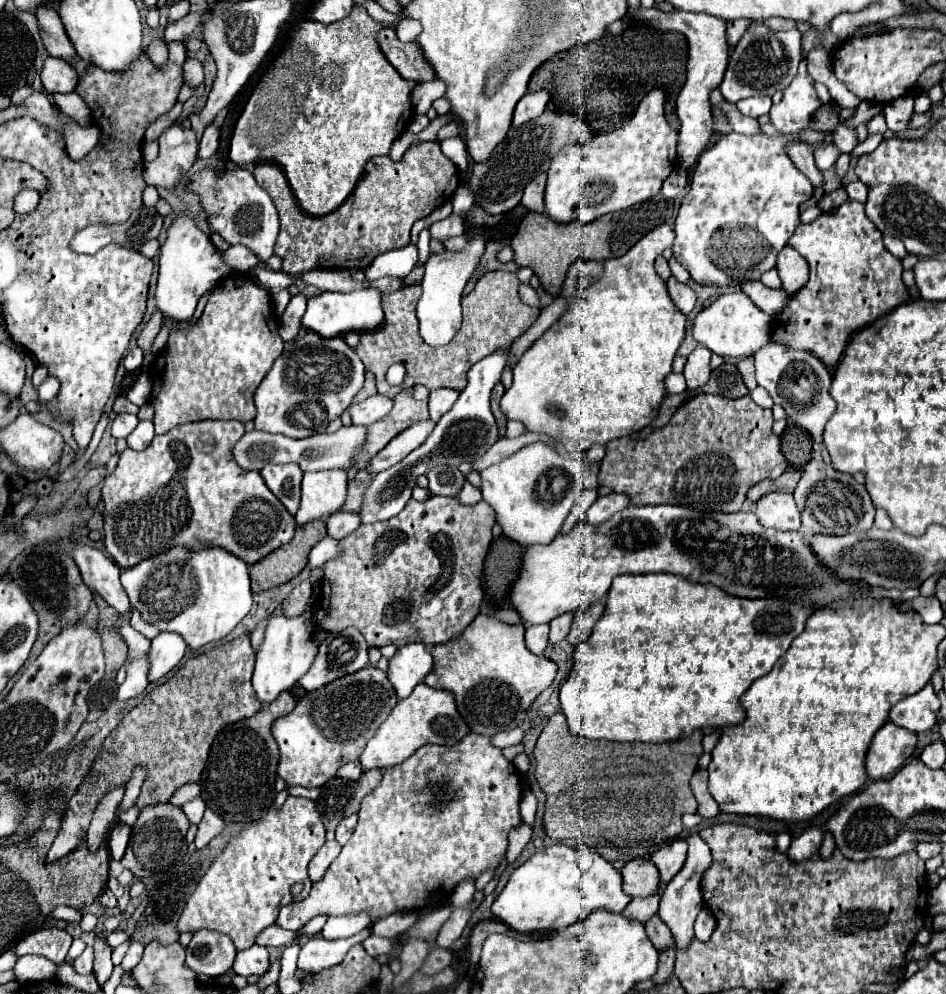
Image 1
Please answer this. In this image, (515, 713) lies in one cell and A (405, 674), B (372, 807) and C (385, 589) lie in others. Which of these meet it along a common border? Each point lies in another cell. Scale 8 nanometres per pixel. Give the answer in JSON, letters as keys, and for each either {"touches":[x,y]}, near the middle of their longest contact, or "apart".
{"A":{"touches":[432,665]},"B":{"touches":[479,733]},"C":{"touches":[458,634]}}

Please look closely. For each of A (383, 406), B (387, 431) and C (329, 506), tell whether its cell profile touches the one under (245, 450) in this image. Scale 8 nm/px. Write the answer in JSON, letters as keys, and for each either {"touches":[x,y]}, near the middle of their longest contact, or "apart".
{"A":{"touches":[360,425]},"B":{"touches":[363,447]},"C":{"touches":[326,469]}}

